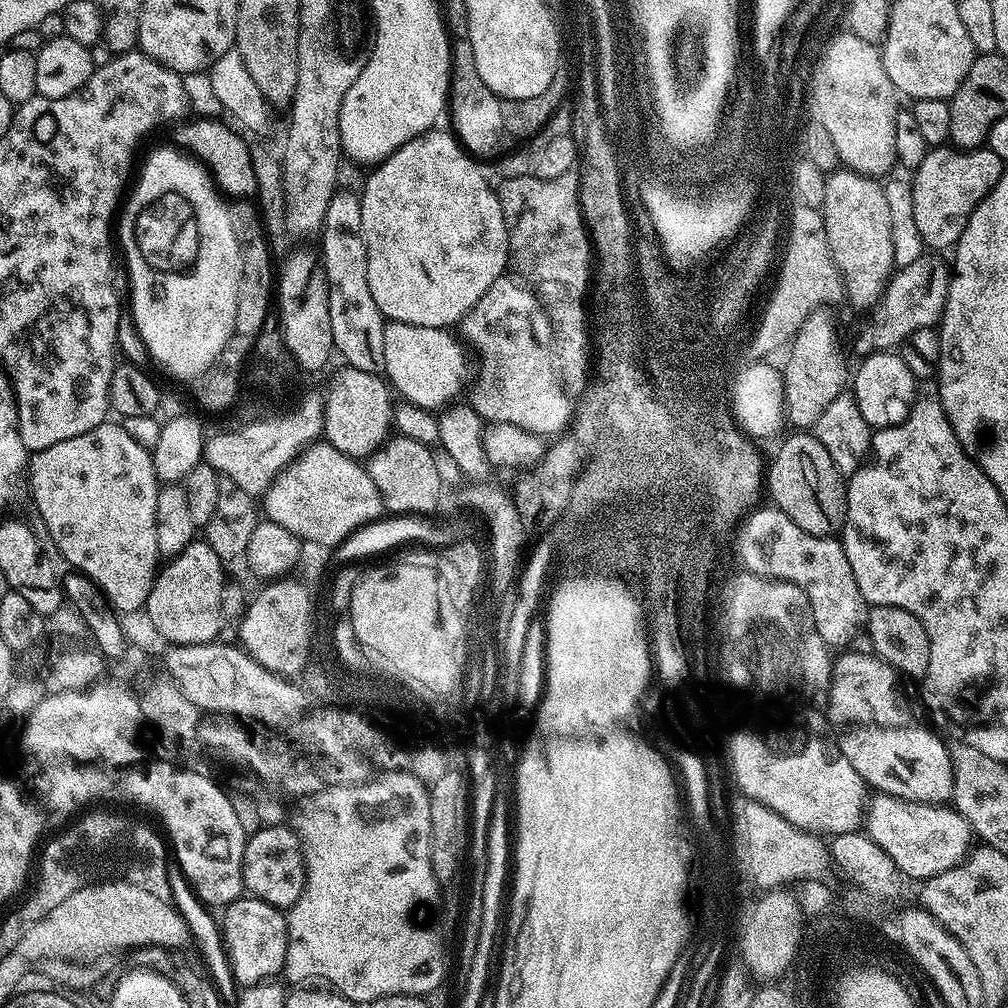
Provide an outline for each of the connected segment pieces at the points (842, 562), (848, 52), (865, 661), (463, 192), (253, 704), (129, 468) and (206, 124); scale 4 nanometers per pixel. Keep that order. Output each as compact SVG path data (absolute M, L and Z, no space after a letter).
M757 507L739 525L741 562L753 576L783 580L803 590L814 614L814 626L818 626L818 634L822 634L822 642L829 649L843 649L848 646L843 644L865 631L870 607L862 598L862 590L858 590L858 581L854 578L854 570L850 570L843 543L830 536L806 534L802 526L794 526L782 509L764 507Z
M851 34L836 36L827 41L822 66L819 75L815 75L812 83L815 87L819 120L822 121L824 132L830 134L840 155L840 163L845 169L860 172L863 176L884 178L896 164L896 151L894 150L894 122L898 111L898 93L896 87L884 69L880 57L881 49L877 45L862 42L862 38Z
M871 651L848 652L835 657L832 664L832 681L829 686L826 714L832 723L831 731L838 734L842 754L867 784L869 789L885 796L897 796L910 802L943 805L951 801L954 786L954 770L949 745L940 741L936 732L931 732L920 721L910 701L900 689L901 677L885 660Z
M429 130L423 136L415 136L406 142L397 152L390 154L371 169L368 181L364 184L364 192L359 193L360 209L362 210L362 235L366 242L366 278L370 282L370 294L384 315L385 321L406 322L410 326L430 326L431 328L451 329L459 325L464 316L494 286L498 277L505 275L510 264L508 255L508 227L502 214L500 197L495 187L488 185L484 172L477 161L462 147L451 131L436 132Z
M210 642L204 644L180 644L171 645L164 656L168 658L169 680L177 686L184 698L194 704L202 712L216 712L212 714L223 714L238 718L248 716L258 720L272 730L283 730L288 722L294 722L300 712L306 708L306 694L301 691L298 683L288 681L280 676L277 671L268 669L253 659L243 647L233 644L222 644L219 642Z
M105 422L94 426L94 430L86 430L86 434L66 438L66 442L57 442L54 446L46 446L46 450L31 453L26 484L30 492L32 488L35 515L46 526L54 546L64 555L64 564L88 576L104 592L117 613L143 609L156 580L159 555L156 507L161 485L156 478L151 451L132 438L125 425Z
M194 118L192 122L177 125L171 143L192 155L208 169L217 189L229 199L248 200L257 193L253 168L253 151L250 152L243 138L216 118Z

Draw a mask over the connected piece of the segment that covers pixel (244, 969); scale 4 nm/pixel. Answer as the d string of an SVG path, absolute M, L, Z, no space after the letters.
M241 895L239 900L227 905L218 920L222 933L224 954L232 971L232 979L241 989L254 987L279 977L284 971L286 962L286 946L288 945L288 918L281 909L262 902L257 896Z

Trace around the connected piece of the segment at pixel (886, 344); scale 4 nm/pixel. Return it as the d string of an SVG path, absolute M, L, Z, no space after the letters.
M924 254L917 260L912 260L904 269L893 275L888 281L888 287L884 290L876 311L873 313L874 320L868 328L860 332L861 353L886 352L895 349L905 343L910 334L919 328L936 328L941 316L944 315L946 298L948 297L948 281L950 268L947 263L939 260L939 255Z

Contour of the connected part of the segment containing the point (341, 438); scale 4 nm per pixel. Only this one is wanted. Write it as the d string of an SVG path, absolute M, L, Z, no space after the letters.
M347 366L341 369L333 376L326 394L323 395L324 414L322 433L323 439L329 444L333 444L342 454L353 458L368 458L376 449L380 448L386 440L389 439L390 425L393 419L394 402L390 400L392 395L389 385L380 377L372 374L366 374L365 371Z

